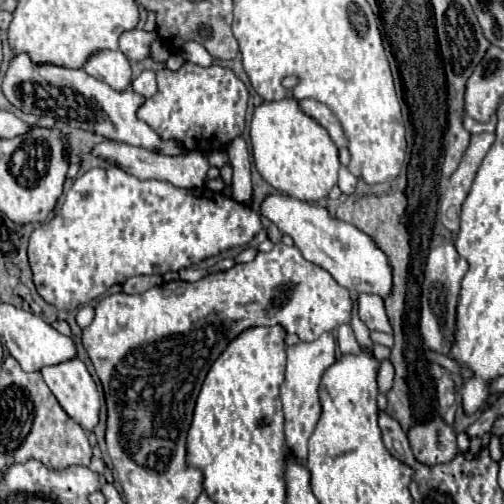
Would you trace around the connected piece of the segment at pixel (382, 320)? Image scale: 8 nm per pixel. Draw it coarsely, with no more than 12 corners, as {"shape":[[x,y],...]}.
{"shape":[[359,294],[369,330],[393,334],[381,296]]}

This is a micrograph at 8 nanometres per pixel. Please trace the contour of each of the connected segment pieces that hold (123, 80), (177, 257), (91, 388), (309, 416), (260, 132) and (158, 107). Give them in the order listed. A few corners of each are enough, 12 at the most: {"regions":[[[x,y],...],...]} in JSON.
{"regions":[[[119,50],[91,54],[83,70],[125,90],[131,66]],[[111,166],[31,232],[59,310],[253,240],[253,208]],[[71,358],[41,374],[61,408],[85,430],[99,420],[99,394]],[[335,338],[287,348],[281,384],[285,440],[307,462],[321,416],[319,380],[337,360]],[[293,96],[251,122],[259,174],[291,198],[337,184],[337,146]],[[225,66],[157,72],[137,118],[185,150],[243,134],[249,90]]]}

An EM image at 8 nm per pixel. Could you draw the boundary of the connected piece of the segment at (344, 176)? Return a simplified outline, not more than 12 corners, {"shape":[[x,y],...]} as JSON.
{"shape":[[345,166],[339,170],[339,188],[353,192],[353,174]]}

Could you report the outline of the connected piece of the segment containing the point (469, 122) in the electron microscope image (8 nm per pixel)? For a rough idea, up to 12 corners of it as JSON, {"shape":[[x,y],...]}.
{"shape":[[463,116],[463,126],[471,134],[493,132],[495,116],[489,124],[479,124],[469,116]]}

